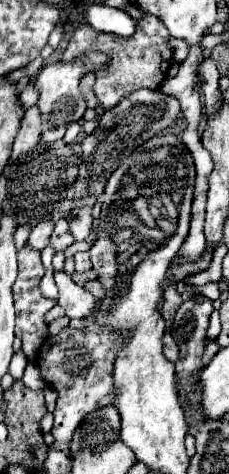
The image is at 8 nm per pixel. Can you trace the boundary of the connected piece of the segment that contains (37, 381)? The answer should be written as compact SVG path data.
M29 362L27 368L25 368L25 374L23 374L23 384L27 388L33 388L33 390L43 390L43 382L41 382L41 376L39 376L39 368L35 362Z

